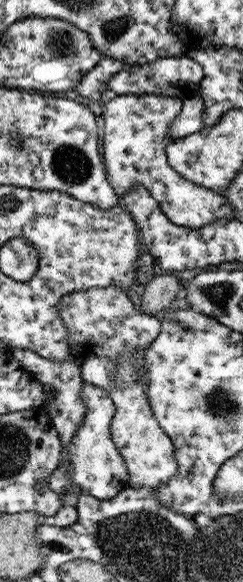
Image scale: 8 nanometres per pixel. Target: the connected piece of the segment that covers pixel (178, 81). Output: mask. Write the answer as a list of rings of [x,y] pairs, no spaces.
[[[187,56],[160,57],[155,61],[143,65],[124,67],[116,73],[104,86],[106,91],[120,95],[162,95],[168,98],[184,100],[197,100],[197,93],[204,73],[202,67]]]

